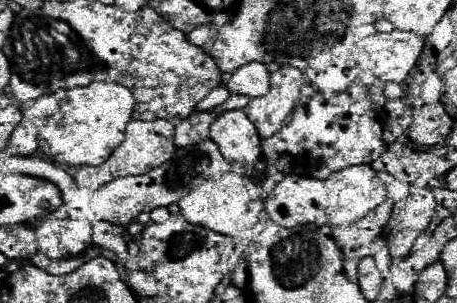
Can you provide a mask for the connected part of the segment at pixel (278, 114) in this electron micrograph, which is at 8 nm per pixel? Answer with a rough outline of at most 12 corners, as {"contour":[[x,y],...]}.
{"contour":[[281,66],[246,112],[260,138],[290,122],[304,80]]}

